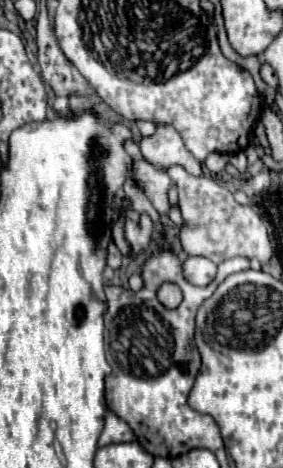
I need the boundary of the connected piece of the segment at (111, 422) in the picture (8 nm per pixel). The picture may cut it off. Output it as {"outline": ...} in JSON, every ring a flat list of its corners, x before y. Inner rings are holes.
{"outline":[[108,411,104,417,104,431,98,439,98,447,106,447,110,443,130,443,134,439,136,437,134,437,132,429,118,415]]}

